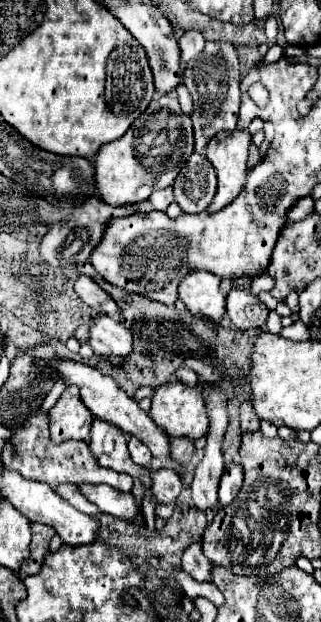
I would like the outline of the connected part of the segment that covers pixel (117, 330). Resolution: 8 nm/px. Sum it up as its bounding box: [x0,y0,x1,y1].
[87,313,133,357]

